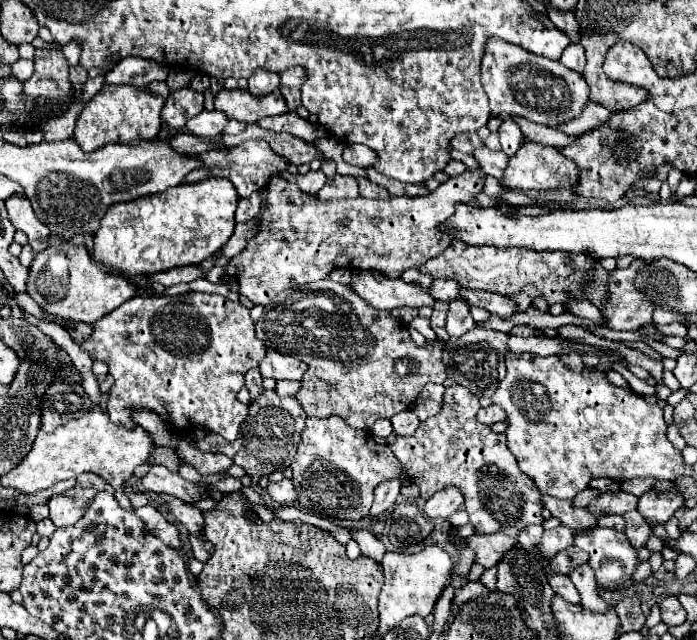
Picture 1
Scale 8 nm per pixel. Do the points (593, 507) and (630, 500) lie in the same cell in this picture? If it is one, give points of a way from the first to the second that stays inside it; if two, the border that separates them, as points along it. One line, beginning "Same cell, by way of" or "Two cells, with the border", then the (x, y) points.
Same cell, by way of (614, 507)

